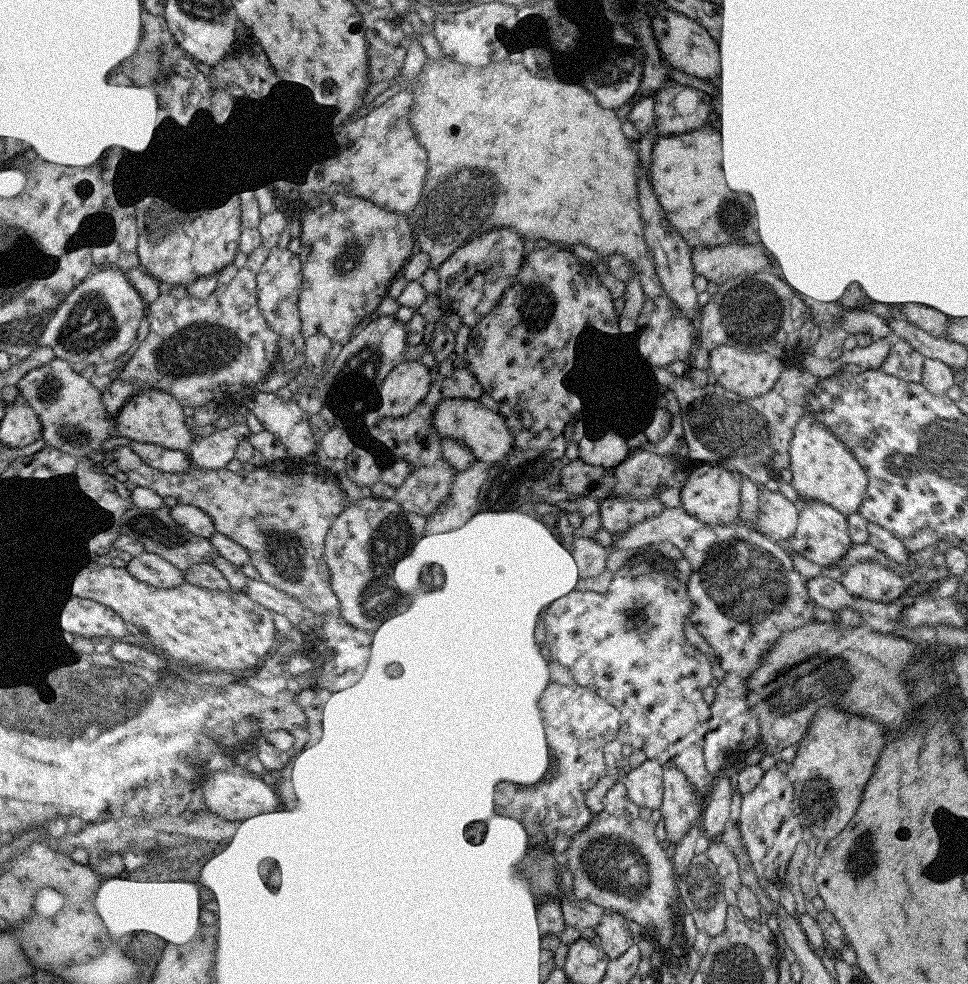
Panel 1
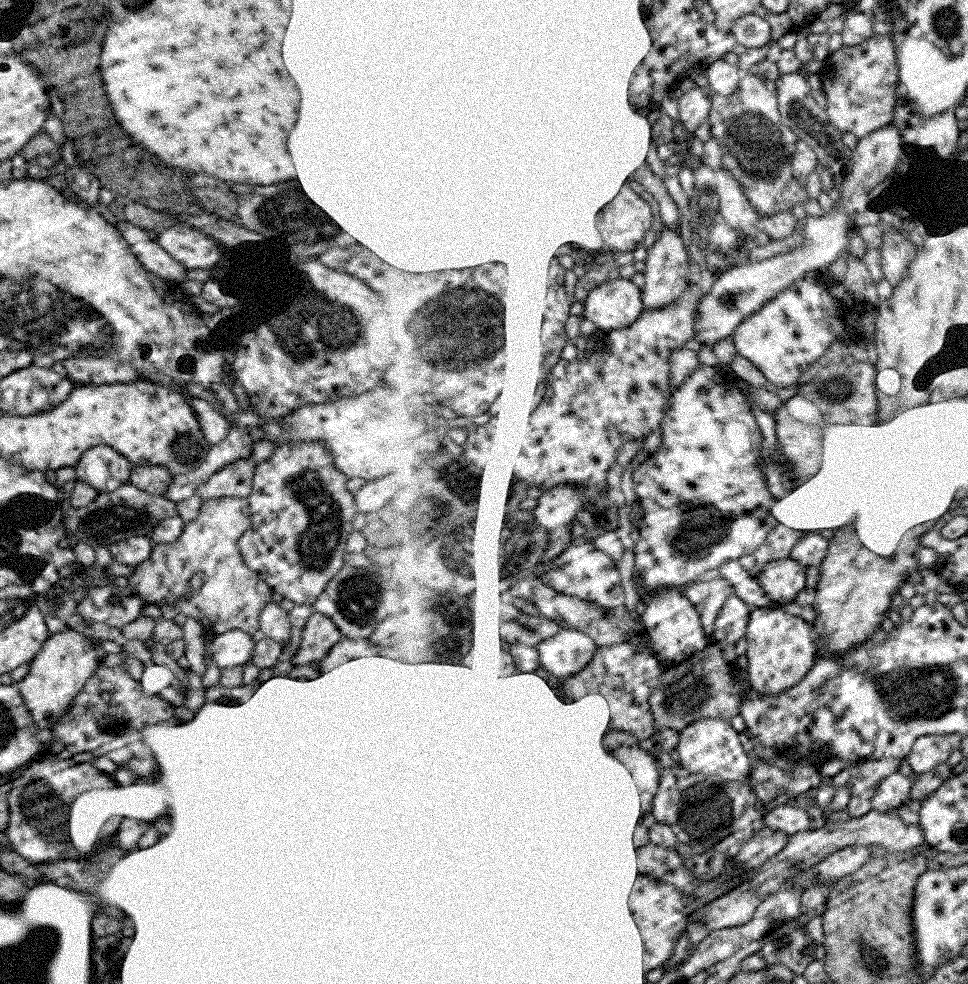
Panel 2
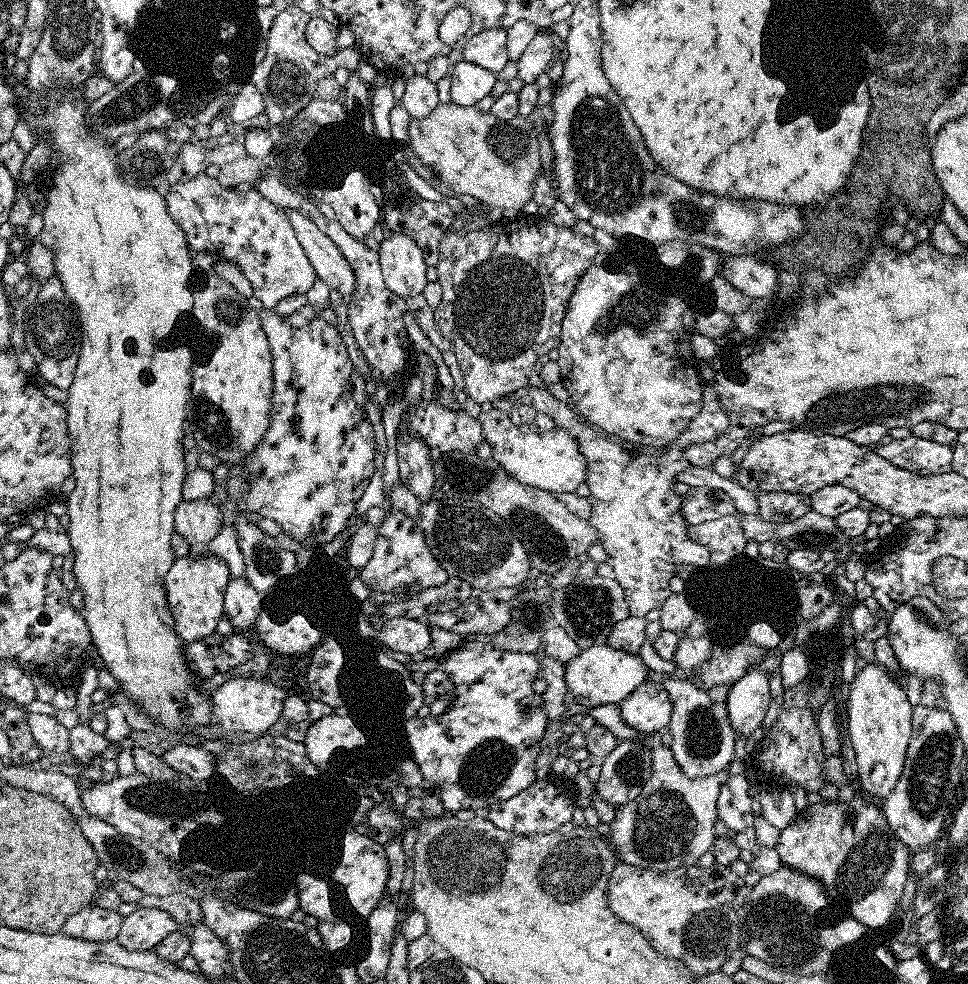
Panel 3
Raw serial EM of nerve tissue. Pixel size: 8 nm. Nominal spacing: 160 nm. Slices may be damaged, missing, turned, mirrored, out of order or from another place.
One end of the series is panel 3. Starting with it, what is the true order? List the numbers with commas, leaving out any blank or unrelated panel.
3, 2, 1

